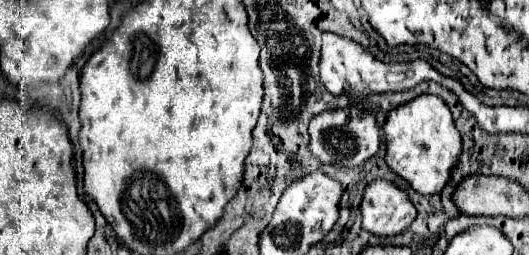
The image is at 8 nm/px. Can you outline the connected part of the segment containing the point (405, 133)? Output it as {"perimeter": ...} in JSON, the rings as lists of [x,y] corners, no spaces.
{"perimeter":[[[417,96],[415,100],[387,112],[383,140],[387,146],[387,166],[423,196],[441,192],[461,154],[461,136],[453,124],[451,110],[439,96]]]}

